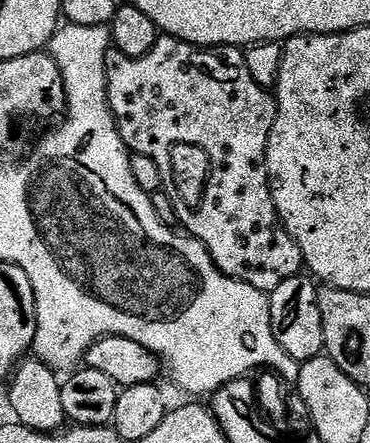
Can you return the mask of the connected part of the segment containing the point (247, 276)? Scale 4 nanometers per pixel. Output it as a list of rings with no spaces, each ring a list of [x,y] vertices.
[[[161,35],[157,39],[157,43],[145,55],[140,57],[124,57],[115,55],[107,62],[107,102],[111,108],[111,114],[115,116],[115,122],[119,128],[121,139],[125,142],[128,150],[132,154],[140,153],[141,155],[149,155],[149,159],[153,159],[153,163],[157,165],[167,165],[167,145],[171,143],[171,139],[183,139],[183,141],[195,141],[201,143],[205,147],[205,157],[207,157],[207,175],[205,175],[205,191],[203,191],[203,199],[197,199],[197,203],[191,207],[189,215],[195,215],[191,223],[184,223],[182,228],[186,230],[190,236],[196,241],[203,244],[209,251],[209,255],[213,259],[215,266],[225,275],[229,275],[238,281],[249,283],[253,287],[257,287],[262,293],[268,295],[277,287],[281,287],[281,283],[285,283],[285,279],[300,276],[301,270],[304,268],[303,256],[297,247],[297,243],[283,228],[283,224],[279,221],[279,216],[275,210],[273,203],[273,195],[271,194],[271,181],[267,178],[267,144],[269,143],[269,135],[273,131],[273,123],[275,122],[275,99],[268,90],[261,88],[253,79],[253,75],[249,75],[249,67],[247,59],[242,48],[234,45],[225,45],[222,47],[200,47],[191,45],[188,41],[182,41],[176,37],[168,37]]]

